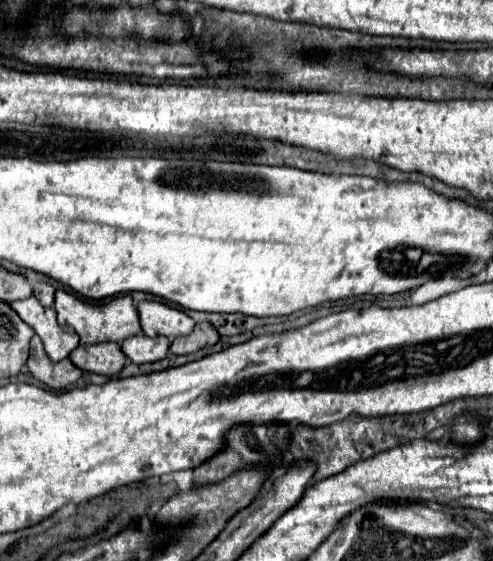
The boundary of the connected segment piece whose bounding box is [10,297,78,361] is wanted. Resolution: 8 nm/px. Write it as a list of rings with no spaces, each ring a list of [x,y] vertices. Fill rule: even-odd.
[[[34,297],[14,301],[10,307],[20,315],[24,323],[28,323],[42,339],[46,353],[52,361],[66,359],[70,351],[78,347],[78,335],[72,327],[60,327],[56,323],[56,311],[52,307],[42,307]]]

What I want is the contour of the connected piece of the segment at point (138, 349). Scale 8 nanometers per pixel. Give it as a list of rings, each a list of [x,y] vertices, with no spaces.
[[[136,335],[128,337],[122,343],[122,351],[126,357],[132,359],[132,363],[154,363],[166,357],[170,349],[170,341],[166,337],[148,337],[148,335]]]

